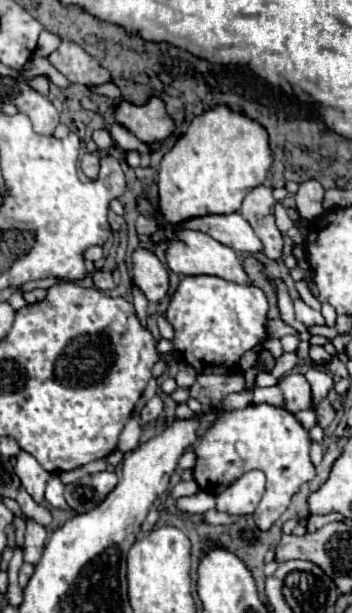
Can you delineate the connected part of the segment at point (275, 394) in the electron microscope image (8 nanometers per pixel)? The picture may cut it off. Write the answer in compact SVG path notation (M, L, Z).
M272 386L272 388L256 388L254 390L254 402L256 404L268 402L268 404L276 407L285 406L283 394L278 386Z

